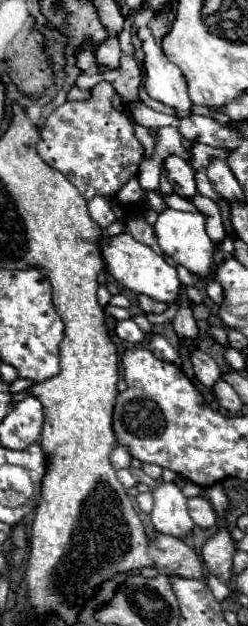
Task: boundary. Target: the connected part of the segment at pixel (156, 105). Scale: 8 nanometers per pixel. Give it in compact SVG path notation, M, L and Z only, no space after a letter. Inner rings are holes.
M142 77L142 83L140 84L140 89L139 89L140 101L142 101L146 106L150 107L151 109L154 109L155 111L173 115L175 113L175 110L173 108L168 107L149 97L149 95L146 93L146 91L144 89L143 82L144 82L144 77Z

